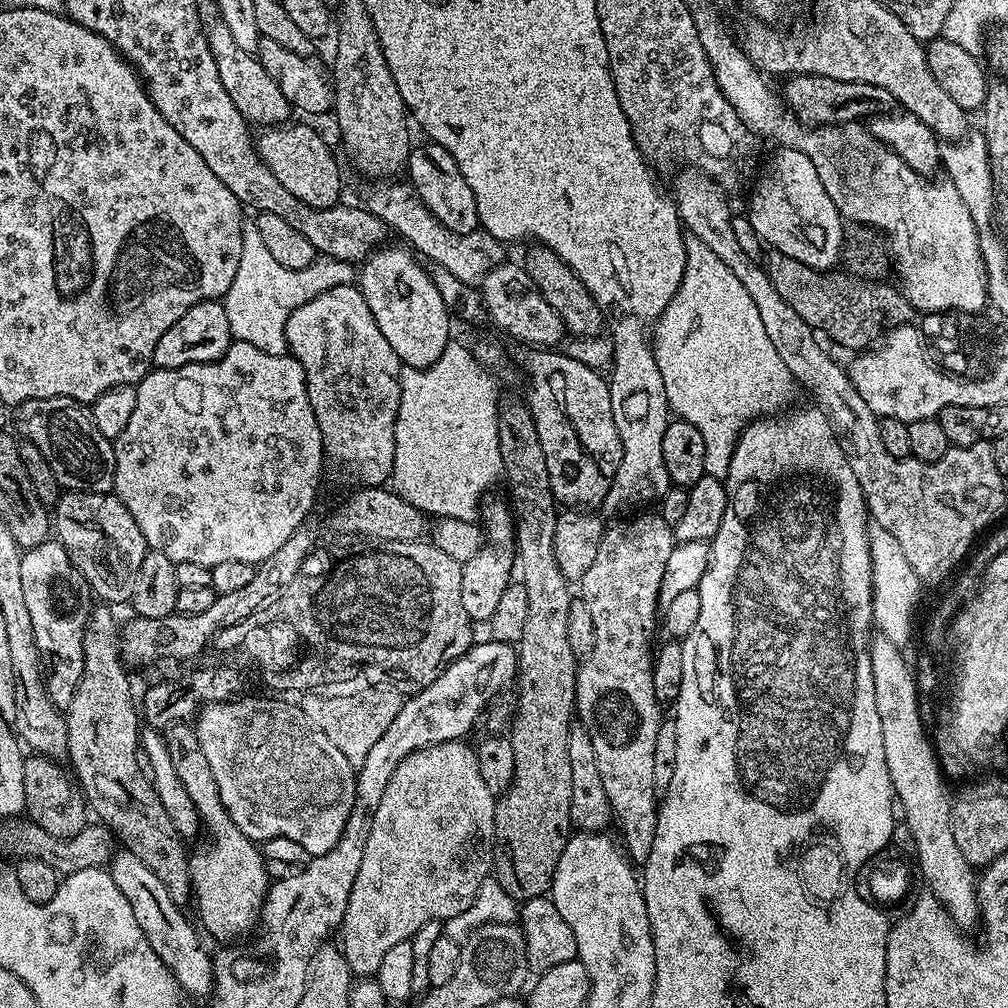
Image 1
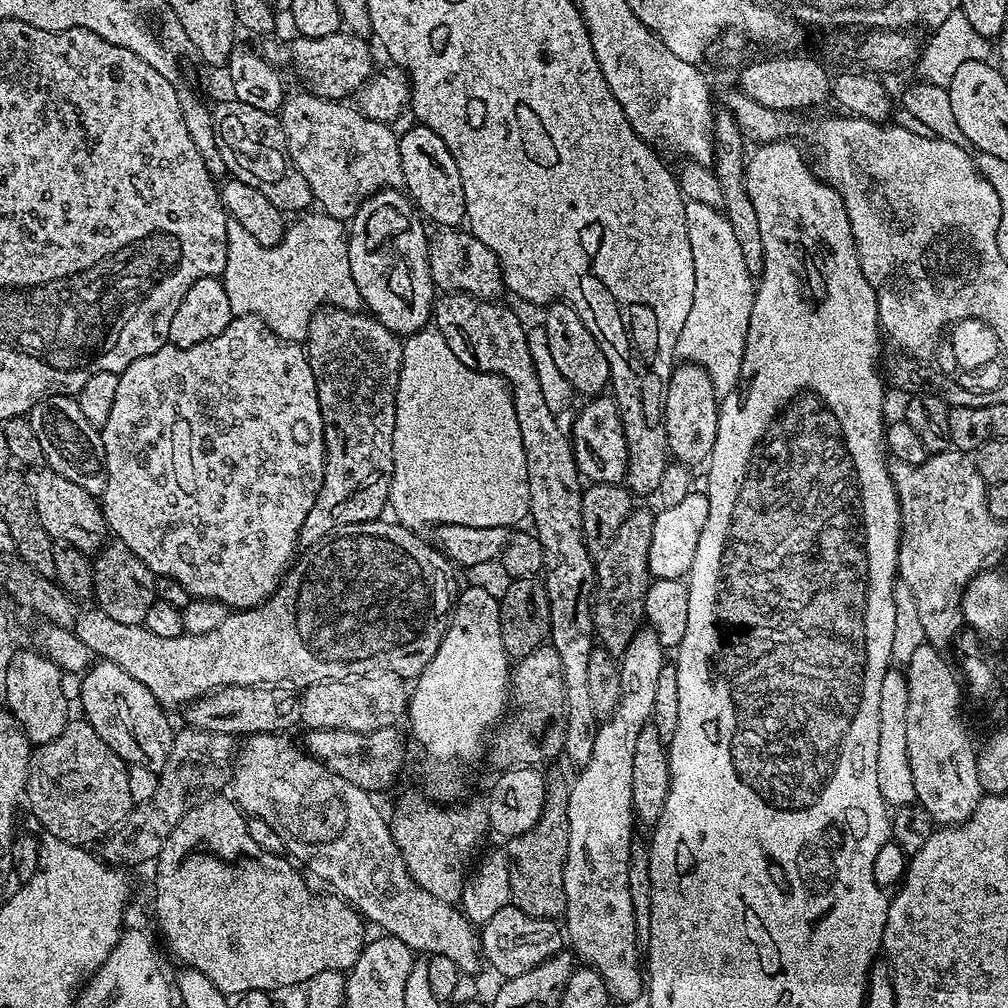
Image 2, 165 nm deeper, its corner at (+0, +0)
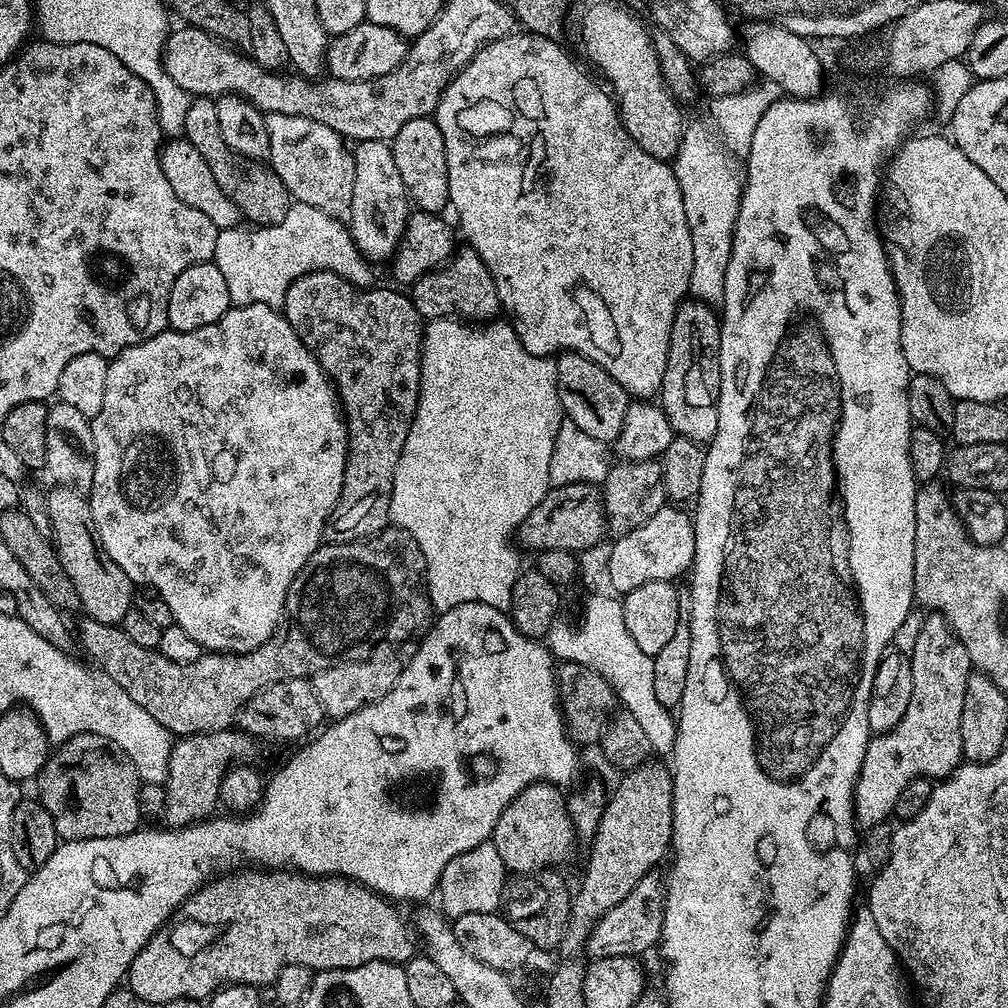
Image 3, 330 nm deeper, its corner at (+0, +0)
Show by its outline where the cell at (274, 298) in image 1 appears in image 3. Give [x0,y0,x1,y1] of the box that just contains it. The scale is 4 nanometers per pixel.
[212,203,373,309]

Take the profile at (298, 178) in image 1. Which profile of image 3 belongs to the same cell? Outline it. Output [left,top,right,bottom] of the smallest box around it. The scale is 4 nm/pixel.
[183,96,294,224]

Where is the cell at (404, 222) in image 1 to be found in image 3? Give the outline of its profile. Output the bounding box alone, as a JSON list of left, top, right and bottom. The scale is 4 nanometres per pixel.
[265,113,354,218]

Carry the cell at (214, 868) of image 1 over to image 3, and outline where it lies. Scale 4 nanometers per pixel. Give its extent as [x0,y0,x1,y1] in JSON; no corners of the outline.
[126,870,418,1006]

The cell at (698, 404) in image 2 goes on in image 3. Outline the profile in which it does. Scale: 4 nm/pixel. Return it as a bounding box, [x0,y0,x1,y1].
[658,298,720,444]

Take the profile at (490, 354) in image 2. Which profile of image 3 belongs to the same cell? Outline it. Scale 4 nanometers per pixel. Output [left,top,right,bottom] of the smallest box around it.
[411,246,501,322]

